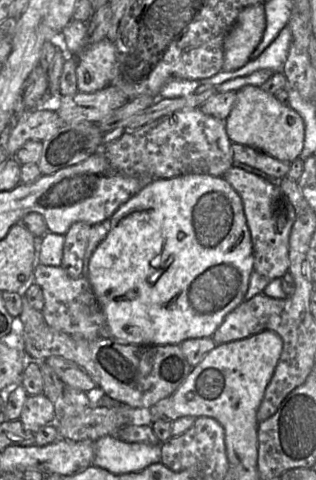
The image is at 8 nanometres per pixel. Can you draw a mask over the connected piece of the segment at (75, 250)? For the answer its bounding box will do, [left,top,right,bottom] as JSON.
[61,222,91,278]

